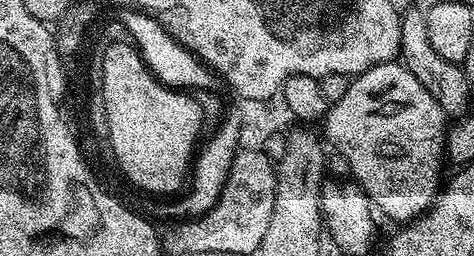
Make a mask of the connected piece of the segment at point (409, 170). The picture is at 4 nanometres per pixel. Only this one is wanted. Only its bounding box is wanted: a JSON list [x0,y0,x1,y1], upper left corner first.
[322,62,446,221]

